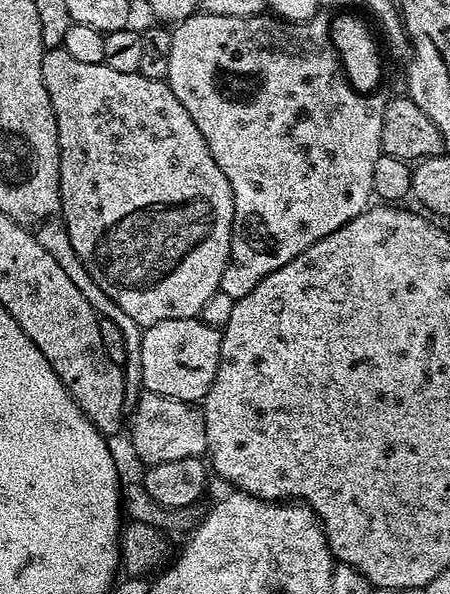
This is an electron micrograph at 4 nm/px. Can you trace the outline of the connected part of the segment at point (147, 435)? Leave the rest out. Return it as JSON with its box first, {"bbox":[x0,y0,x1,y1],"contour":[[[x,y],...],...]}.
{"bbox":[129,391,206,465],"contour":[[[152,391],[140,394],[134,411],[129,415],[131,447],[143,465],[161,461],[181,461],[181,457],[200,458],[206,452],[205,417],[194,403],[161,397]]]}

